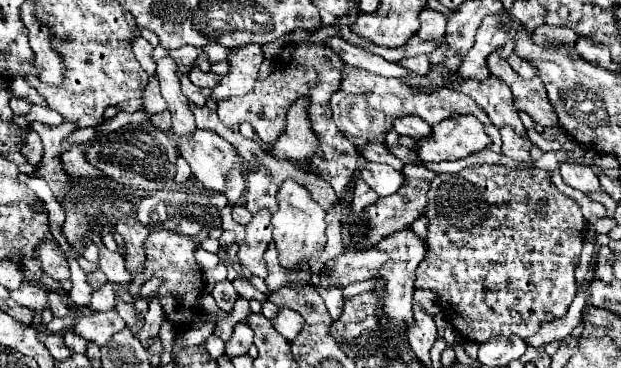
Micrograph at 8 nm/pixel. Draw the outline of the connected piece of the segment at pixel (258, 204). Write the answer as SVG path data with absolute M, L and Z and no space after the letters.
M261 167L259 171L247 173L247 193L245 193L245 207L255 215L259 209L269 209L271 213L277 211L277 187L271 183L267 171Z

